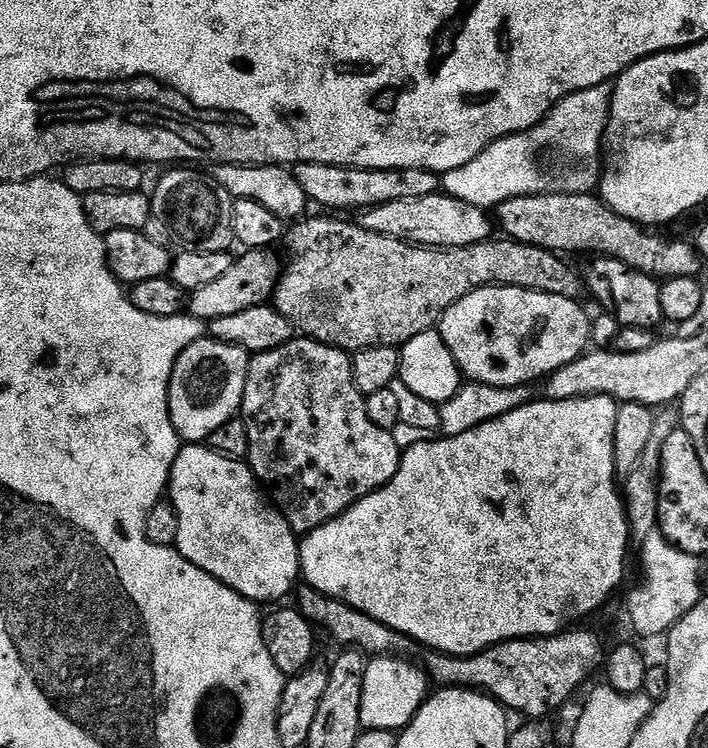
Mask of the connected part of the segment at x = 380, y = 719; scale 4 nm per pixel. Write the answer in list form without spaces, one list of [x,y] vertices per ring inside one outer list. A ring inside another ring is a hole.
[[[402,656],[373,657],[367,666],[363,679],[361,727],[370,729],[390,729],[398,732],[406,728],[417,710],[427,700],[430,687],[427,673]]]

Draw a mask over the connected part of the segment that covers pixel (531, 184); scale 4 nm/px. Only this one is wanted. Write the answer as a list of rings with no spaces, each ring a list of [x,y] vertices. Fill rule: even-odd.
[[[611,83],[599,84],[594,86],[590,90],[582,90],[581,92],[576,92],[573,96],[567,96],[558,101],[552,109],[550,109],[546,115],[537,122],[533,128],[528,128],[524,132],[515,132],[509,136],[503,136],[500,140],[496,140],[490,146],[486,146],[486,150],[482,150],[482,154],[478,154],[478,158],[470,158],[470,162],[466,162],[466,166],[458,166],[458,170],[450,170],[449,172],[443,173],[442,176],[442,188],[445,193],[454,198],[458,198],[458,202],[470,202],[470,206],[478,206],[485,210],[495,209],[497,204],[506,202],[510,198],[522,198],[523,196],[533,196],[539,192],[592,192],[593,189],[597,187],[598,181],[602,175],[602,141],[604,138],[604,127],[608,124],[608,112],[612,109],[612,90],[613,85]],[[543,156],[549,156],[550,159],[555,163],[554,168],[550,168],[549,164],[540,160]]]

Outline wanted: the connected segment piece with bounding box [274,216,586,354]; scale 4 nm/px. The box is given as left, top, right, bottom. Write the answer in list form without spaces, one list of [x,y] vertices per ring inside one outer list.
[[[320,216],[317,220],[301,219],[299,222],[293,223],[286,232],[286,245],[288,244],[288,260],[286,256],[286,267],[280,273],[280,281],[276,287],[276,295],[274,297],[274,307],[276,311],[286,317],[292,324],[293,329],[301,337],[317,340],[319,344],[331,344],[337,348],[343,348],[349,354],[361,352],[364,348],[400,348],[406,342],[410,342],[410,338],[418,338],[418,334],[433,331],[439,325],[440,319],[446,314],[446,310],[450,310],[450,306],[454,306],[454,302],[458,302],[462,298],[466,298],[466,294],[470,294],[479,288],[525,288],[531,292],[545,292],[546,294],[554,294],[562,298],[570,298],[574,301],[581,299],[580,295],[585,295],[586,285],[579,271],[575,272],[570,265],[567,264],[563,255],[551,252],[545,248],[538,246],[530,246],[523,244],[517,240],[509,240],[507,238],[489,238],[471,244],[465,248],[429,248],[423,244],[409,244],[407,240],[399,240],[393,236],[386,234],[378,234],[371,232],[365,228],[361,228],[359,223],[352,222],[347,224],[344,220],[327,220],[326,217]]]

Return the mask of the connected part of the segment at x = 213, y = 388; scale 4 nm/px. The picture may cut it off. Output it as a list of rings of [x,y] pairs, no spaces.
[[[205,338],[186,346],[178,358],[178,362],[172,371],[172,380],[168,383],[168,409],[174,430],[184,442],[207,441],[218,426],[230,422],[241,411],[244,403],[244,391],[246,390],[246,378],[248,377],[248,362],[250,353],[245,348],[230,346],[221,340]]]

